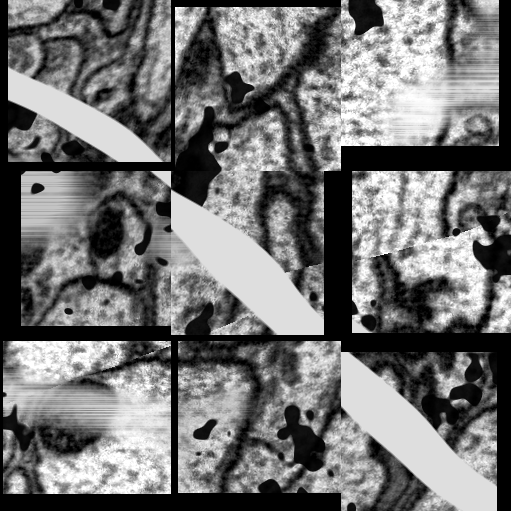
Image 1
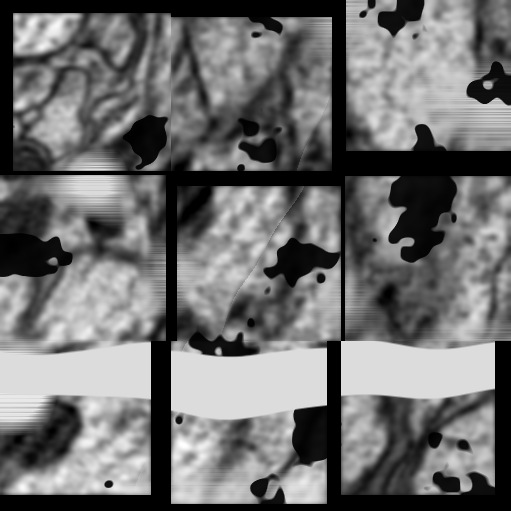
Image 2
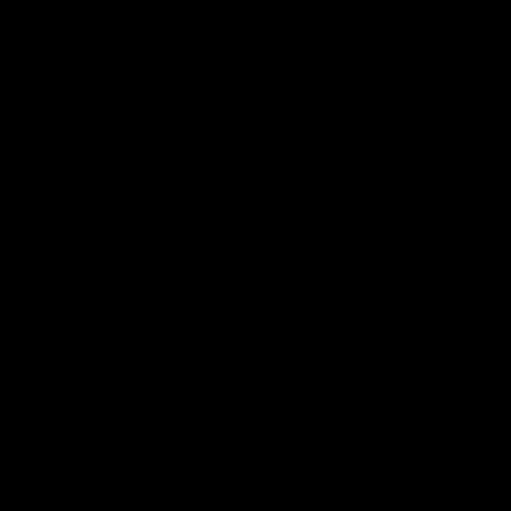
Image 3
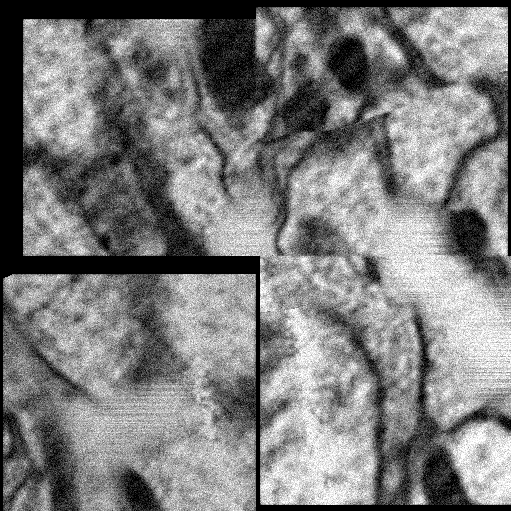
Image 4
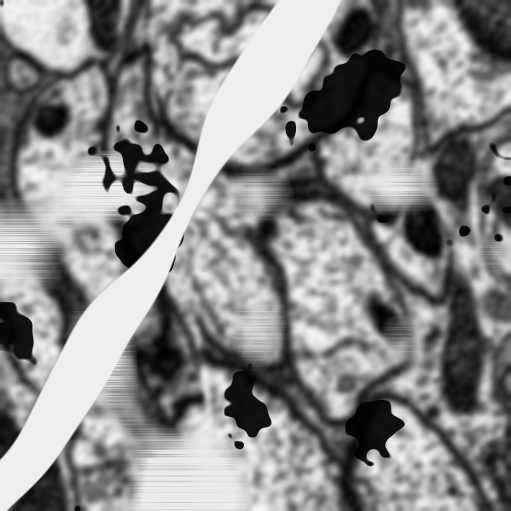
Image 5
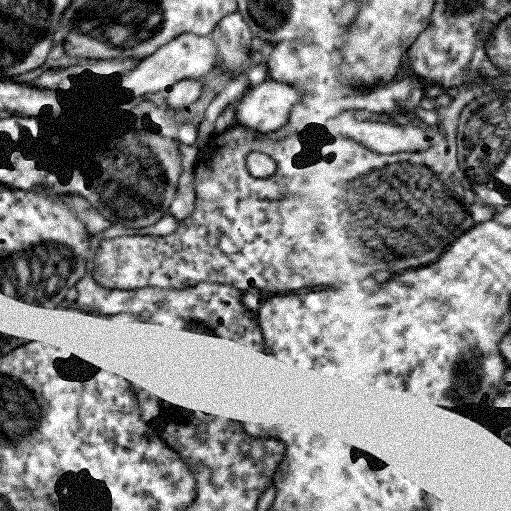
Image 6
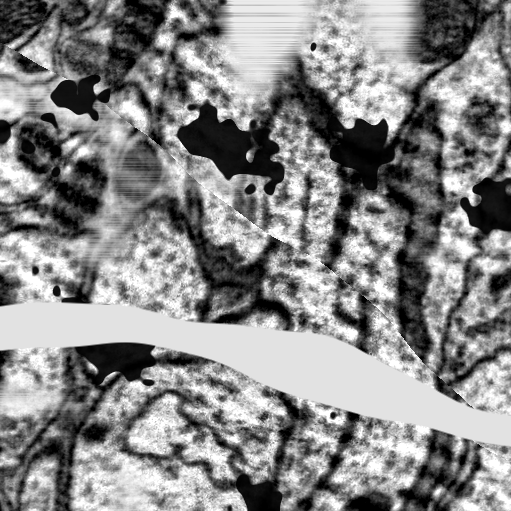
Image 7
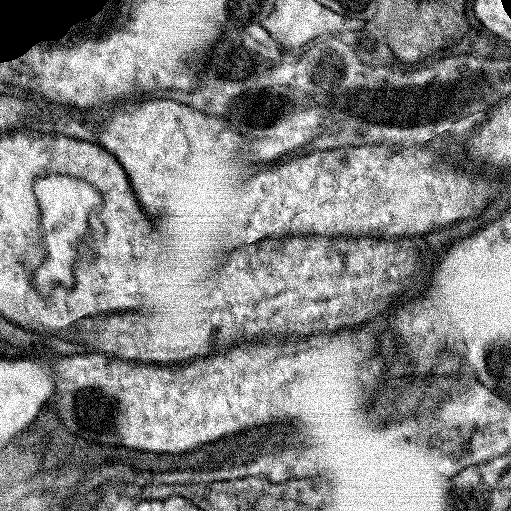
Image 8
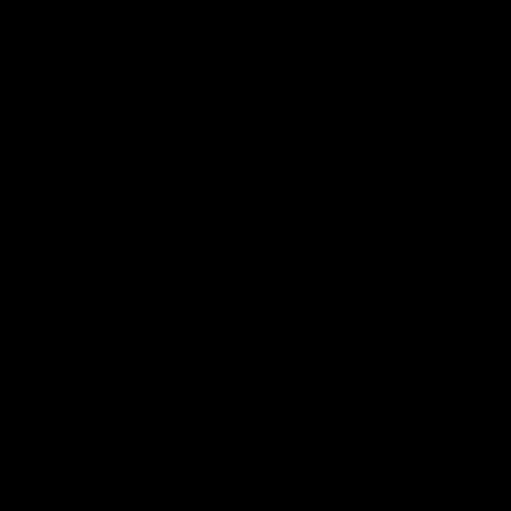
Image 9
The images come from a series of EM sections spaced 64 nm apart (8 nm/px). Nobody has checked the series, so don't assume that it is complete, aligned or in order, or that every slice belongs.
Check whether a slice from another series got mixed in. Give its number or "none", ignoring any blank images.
6

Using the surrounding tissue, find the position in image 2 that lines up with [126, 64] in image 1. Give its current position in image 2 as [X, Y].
[131, 99]

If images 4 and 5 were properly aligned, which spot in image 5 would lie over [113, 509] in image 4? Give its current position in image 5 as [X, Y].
[409, 300]

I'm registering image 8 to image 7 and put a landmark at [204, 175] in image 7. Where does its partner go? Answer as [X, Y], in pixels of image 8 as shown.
[264, 217]

